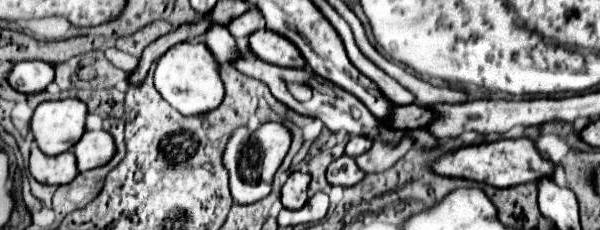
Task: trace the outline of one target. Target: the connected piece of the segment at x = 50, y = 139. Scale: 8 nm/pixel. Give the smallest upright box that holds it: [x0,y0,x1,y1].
[31,98,87,156]

